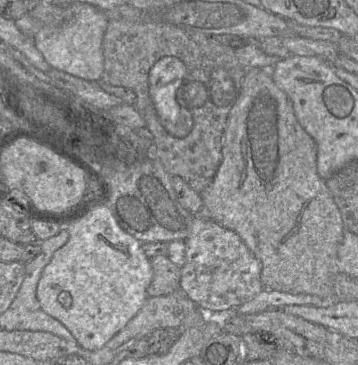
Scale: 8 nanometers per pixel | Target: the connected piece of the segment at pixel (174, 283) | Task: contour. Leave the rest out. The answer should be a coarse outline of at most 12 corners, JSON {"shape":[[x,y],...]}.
{"shape":[[168,256],[150,260],[148,297],[180,288],[180,267]]}

